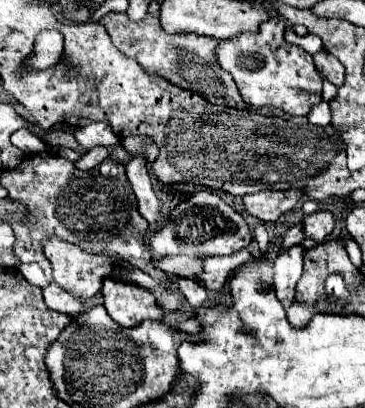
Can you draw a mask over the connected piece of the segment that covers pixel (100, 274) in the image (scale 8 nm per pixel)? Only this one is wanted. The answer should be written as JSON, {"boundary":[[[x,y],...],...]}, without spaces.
{"boundary":[[[49,237],[43,243],[43,249],[53,265],[53,279],[57,285],[73,295],[83,295],[85,299],[91,299],[101,291],[103,279],[111,269],[103,255],[87,253],[57,237]]]}

